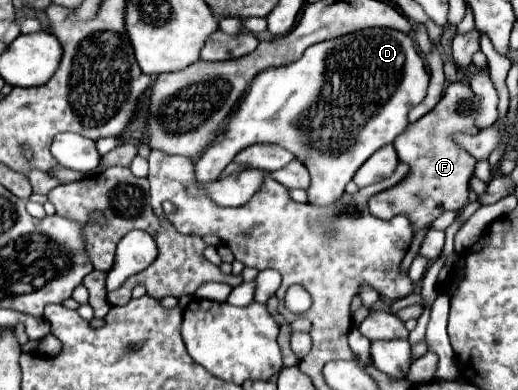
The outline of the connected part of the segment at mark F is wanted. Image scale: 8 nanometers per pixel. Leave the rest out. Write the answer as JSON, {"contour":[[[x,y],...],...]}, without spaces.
{"contour":[[[467,79],[453,81],[447,85],[443,99],[415,123],[409,123],[405,133],[397,137],[393,143],[399,163],[409,165],[407,177],[391,189],[385,189],[371,197],[368,202],[370,213],[379,219],[391,219],[395,215],[405,215],[413,231],[425,229],[431,221],[435,221],[445,211],[461,211],[467,203],[469,193],[469,179],[473,177],[476,159],[459,145],[453,143],[453,133],[477,133],[473,125],[477,115],[479,97],[471,91]]]}

